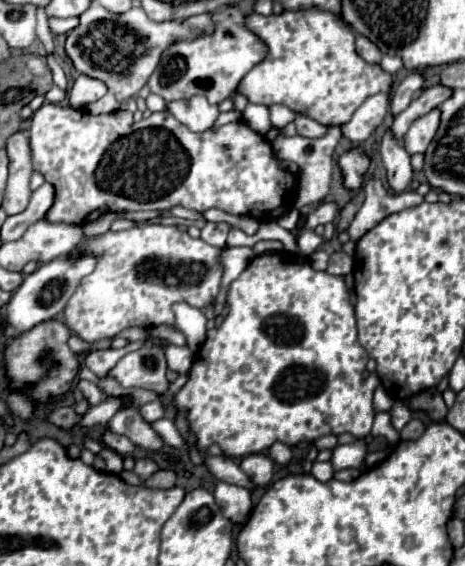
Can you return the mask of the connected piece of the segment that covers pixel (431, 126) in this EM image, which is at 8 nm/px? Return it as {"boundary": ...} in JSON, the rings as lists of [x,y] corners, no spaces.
{"boundary":[[[433,110],[421,118],[417,118],[407,134],[403,136],[403,148],[409,152],[409,154],[423,154],[429,146],[429,142],[433,140],[433,134],[437,132],[437,122],[439,122],[439,116],[441,112],[439,110]]]}

